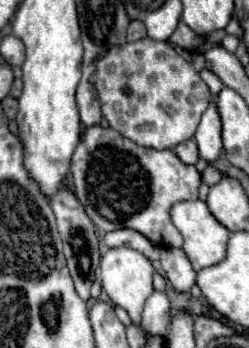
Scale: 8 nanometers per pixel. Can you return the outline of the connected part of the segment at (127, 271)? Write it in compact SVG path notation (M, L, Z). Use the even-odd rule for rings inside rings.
M128 246L110 248L102 256L102 260L100 260L102 290L106 290L106 294L110 296L110 300L116 306L122 306L130 314L130 318L132 318L134 324L140 324L144 302L154 292L154 288L152 288L152 274L154 274L152 262L142 252L136 252L134 248L128 248Z

